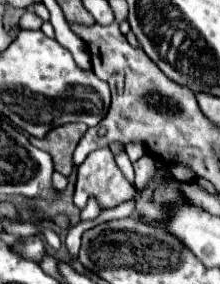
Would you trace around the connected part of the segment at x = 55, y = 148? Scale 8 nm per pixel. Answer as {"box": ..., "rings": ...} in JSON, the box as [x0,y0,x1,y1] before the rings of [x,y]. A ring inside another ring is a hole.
{"box":[29,124,87,176],"rings":[[[63,124],[57,126],[53,130],[47,132],[45,138],[29,138],[29,142],[45,152],[51,154],[53,162],[55,162],[55,172],[61,172],[63,176],[69,176],[73,170],[73,150],[77,146],[77,142],[81,140],[81,136],[85,134],[87,126],[83,124]]]}

